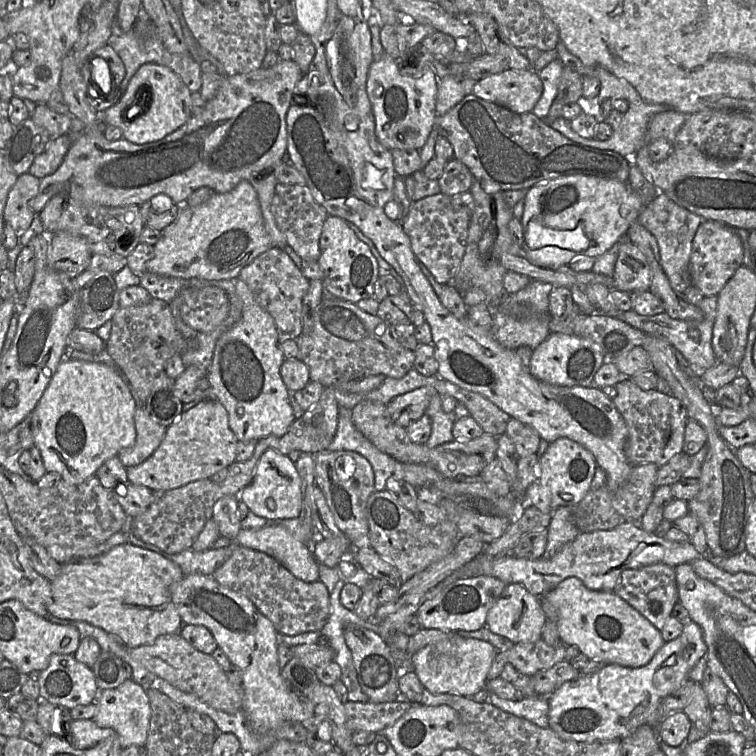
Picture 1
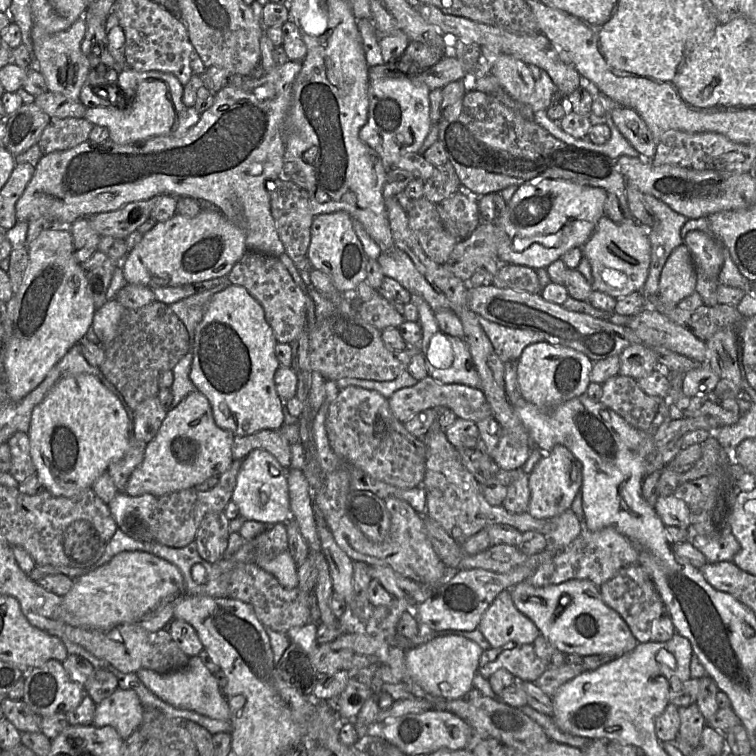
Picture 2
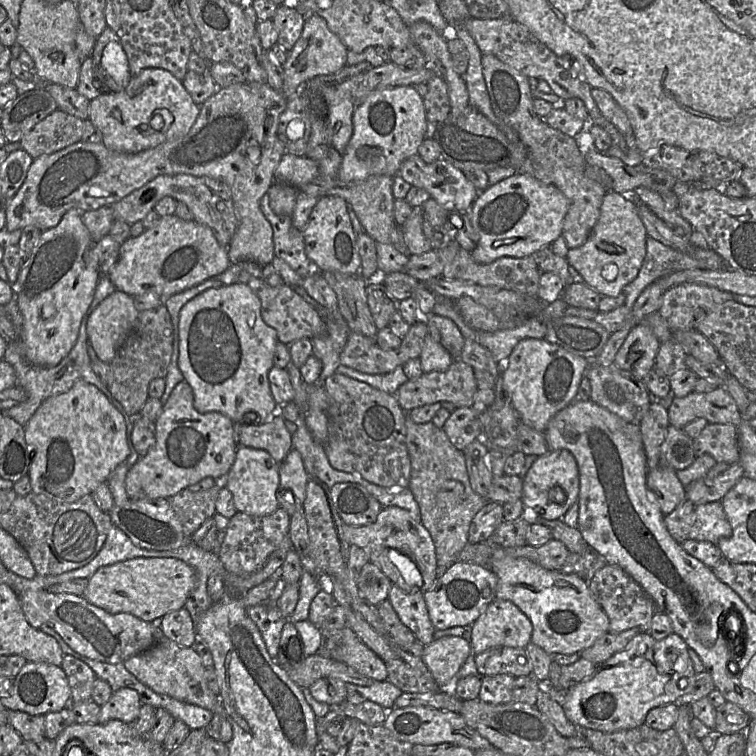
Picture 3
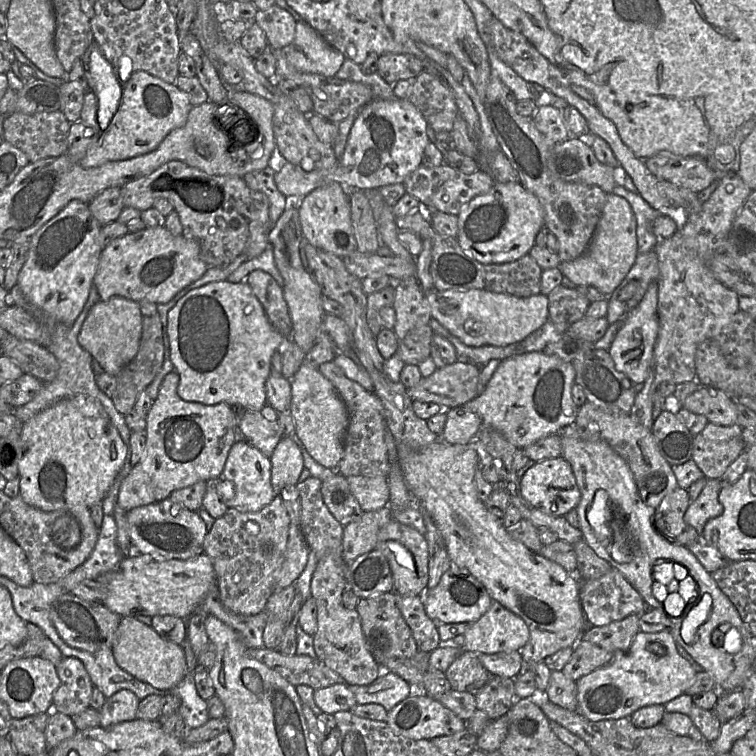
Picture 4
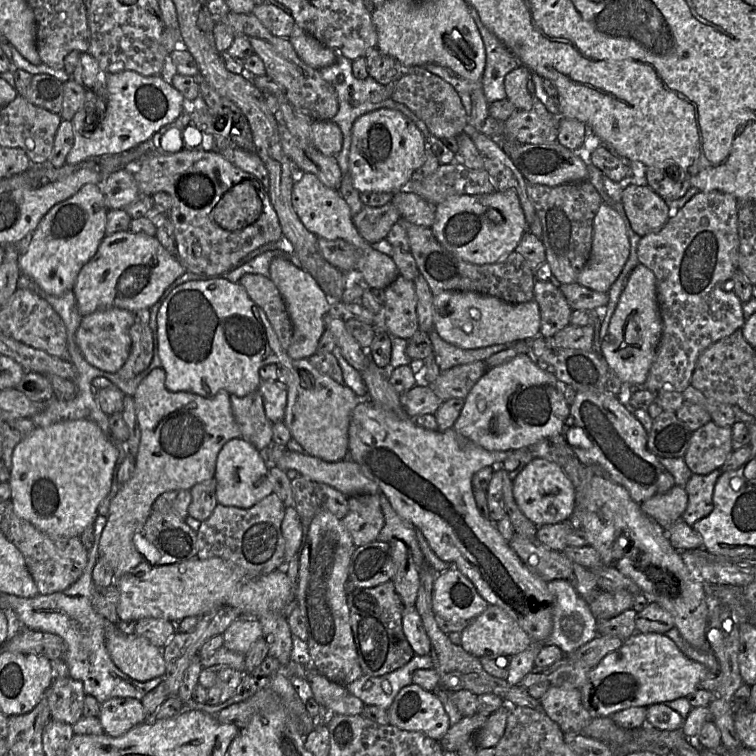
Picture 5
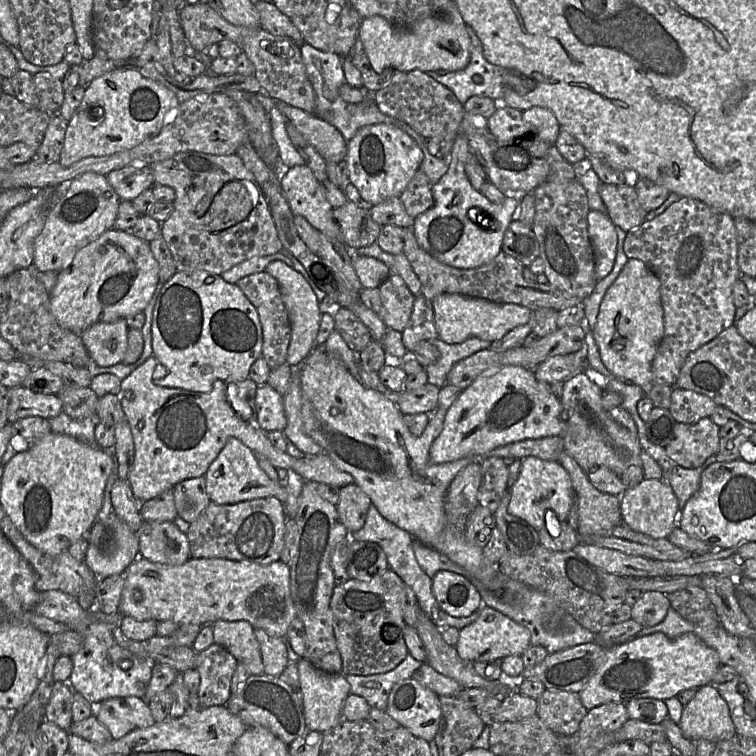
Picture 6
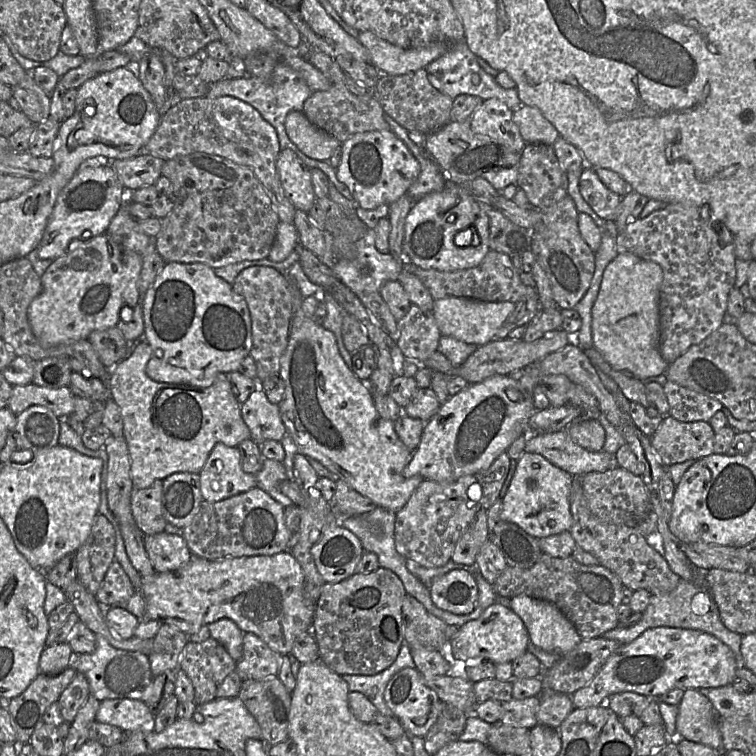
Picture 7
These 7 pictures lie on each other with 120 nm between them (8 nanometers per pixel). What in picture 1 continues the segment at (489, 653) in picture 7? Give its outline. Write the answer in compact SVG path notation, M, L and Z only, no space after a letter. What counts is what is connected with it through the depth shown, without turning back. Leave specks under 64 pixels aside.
M507 583L494 605L488 611L486 626L495 634L506 637L513 643L535 642L541 639L546 615L540 597L530 593L518 583Z

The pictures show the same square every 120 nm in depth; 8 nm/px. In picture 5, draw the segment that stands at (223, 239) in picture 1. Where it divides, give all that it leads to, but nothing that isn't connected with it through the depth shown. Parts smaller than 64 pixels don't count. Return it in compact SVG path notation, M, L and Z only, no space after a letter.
M130 230L106 235L96 254L81 268L72 292L80 314L85 317L112 307L131 312L152 307L167 287L187 272L155 236Z

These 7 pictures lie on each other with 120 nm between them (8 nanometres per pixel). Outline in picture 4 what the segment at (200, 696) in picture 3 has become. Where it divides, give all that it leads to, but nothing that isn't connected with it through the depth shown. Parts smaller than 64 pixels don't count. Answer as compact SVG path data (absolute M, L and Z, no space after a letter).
M135 617L121 618L111 650L121 669L160 690L169 691L176 688L188 674L182 645L162 638L150 625Z

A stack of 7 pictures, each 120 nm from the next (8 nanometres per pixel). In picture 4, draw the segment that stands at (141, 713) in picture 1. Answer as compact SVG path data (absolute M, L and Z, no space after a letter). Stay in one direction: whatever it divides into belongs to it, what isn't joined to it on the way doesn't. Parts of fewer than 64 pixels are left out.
M124 689L106 699L100 714L100 727L108 728L122 722L137 719L140 699L130 690Z

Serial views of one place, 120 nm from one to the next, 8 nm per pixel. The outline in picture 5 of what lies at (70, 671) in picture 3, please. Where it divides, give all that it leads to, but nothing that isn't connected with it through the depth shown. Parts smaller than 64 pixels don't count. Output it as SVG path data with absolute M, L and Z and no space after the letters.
M71 677L56 678L45 695L48 699L50 718L73 725L83 717L83 683Z

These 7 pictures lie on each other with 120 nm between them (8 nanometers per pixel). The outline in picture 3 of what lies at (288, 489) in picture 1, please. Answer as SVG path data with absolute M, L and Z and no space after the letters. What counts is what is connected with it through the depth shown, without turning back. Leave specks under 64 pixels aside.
M239 446L232 468L227 474L227 488L231 492L236 510L250 516L268 516L281 506L277 499L280 484L279 464L268 452Z

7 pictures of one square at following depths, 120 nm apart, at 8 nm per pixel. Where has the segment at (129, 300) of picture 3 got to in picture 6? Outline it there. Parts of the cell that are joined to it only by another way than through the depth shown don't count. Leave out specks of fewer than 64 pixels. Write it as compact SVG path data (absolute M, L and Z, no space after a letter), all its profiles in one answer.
M126 318L112 322L98 322L81 334L89 357L101 367L122 362L127 351L128 326Z

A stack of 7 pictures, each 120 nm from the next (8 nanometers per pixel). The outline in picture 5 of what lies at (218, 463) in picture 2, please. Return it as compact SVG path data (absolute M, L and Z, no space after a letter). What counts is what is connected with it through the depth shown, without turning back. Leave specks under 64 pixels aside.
M162 367L154 368L141 381L133 397L140 427L141 438L136 455L136 466L131 478L121 486L110 504L107 523L99 541L99 559L103 560L114 573L114 582L143 561L148 559L148 551L138 552L134 535L152 513L152 505L162 494L175 490L190 490L193 486L214 478L217 456L222 447L231 439L241 438L230 403L229 393L219 390L213 397L205 398L191 392L172 392L165 387L166 372Z

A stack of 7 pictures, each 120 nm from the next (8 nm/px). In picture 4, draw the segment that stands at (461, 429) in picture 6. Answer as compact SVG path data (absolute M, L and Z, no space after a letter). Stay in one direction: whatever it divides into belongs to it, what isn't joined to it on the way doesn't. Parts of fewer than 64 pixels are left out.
M542 351L513 355L500 362L484 391L469 401L466 407L481 418L482 425L499 431L518 449L524 449L538 439L560 433L562 428L574 422L578 411L572 396L574 384L575 369L571 362Z

